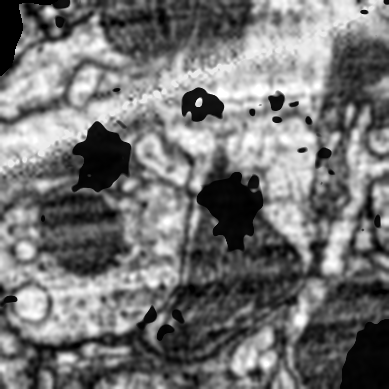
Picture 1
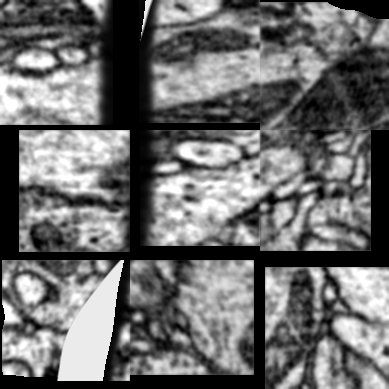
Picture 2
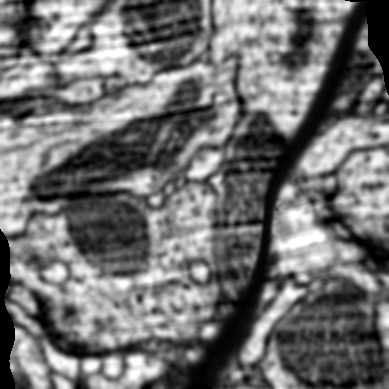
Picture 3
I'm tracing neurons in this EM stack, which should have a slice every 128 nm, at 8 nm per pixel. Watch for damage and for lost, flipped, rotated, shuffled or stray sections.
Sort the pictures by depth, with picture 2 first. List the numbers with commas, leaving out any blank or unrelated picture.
2, 3, 1

